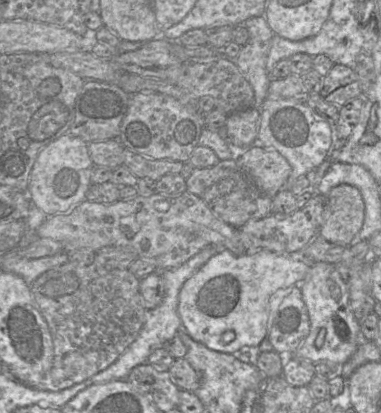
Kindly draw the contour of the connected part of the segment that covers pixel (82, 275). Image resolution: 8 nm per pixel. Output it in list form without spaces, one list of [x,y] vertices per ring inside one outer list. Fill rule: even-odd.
[[[66,262],[41,274],[30,286],[33,299],[44,317],[53,343],[53,361],[42,379],[31,386],[57,392],[70,388],[105,370],[137,338],[146,316],[139,290],[140,279],[128,269],[105,268],[98,264],[83,266]]]

